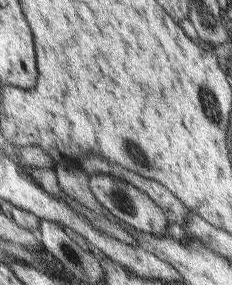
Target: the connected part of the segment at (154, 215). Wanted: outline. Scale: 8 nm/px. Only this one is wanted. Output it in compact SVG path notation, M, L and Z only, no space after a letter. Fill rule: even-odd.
M90 174L89 185L92 193L96 195L97 201L106 207L110 216L116 217L119 221L144 234L155 235L159 238L166 237L170 219L165 211L160 209L160 206L156 205L156 202L152 201L152 198L143 190L110 174Z

